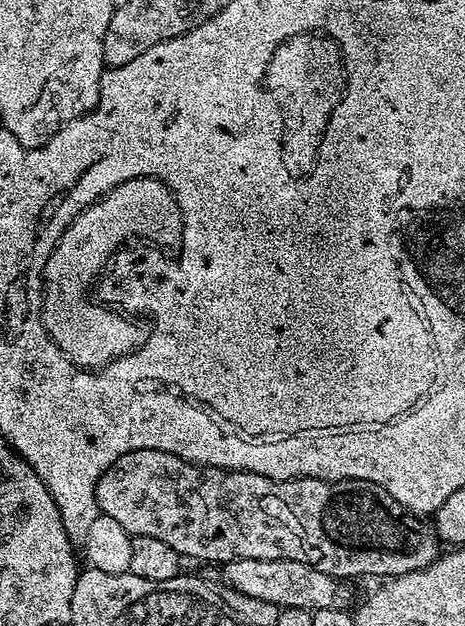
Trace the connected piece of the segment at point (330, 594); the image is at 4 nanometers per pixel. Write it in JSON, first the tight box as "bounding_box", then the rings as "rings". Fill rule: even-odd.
{"bounding_box":[221,559,347,610],"rings":[[[236,559],[225,562],[221,566],[226,576],[225,584],[244,595],[252,595],[252,599],[265,599],[268,603],[276,603],[279,607],[300,607],[315,610],[336,607],[347,608],[346,589],[339,578],[328,575],[324,571],[316,571],[308,563],[296,563],[292,559]]]}

